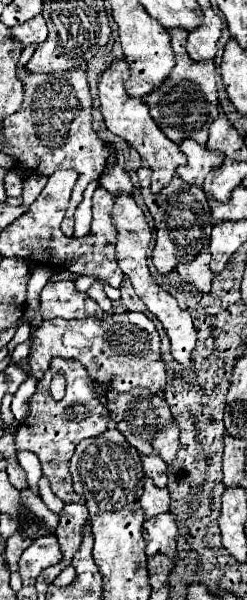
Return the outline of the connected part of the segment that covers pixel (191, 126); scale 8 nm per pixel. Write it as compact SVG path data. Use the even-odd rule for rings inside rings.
M177 29L171 35L171 47L175 53L175 69L173 75L165 79L165 85L161 89L155 89L149 93L145 103L151 109L151 117L159 125L159 129L175 143L181 143L185 139L193 139L199 145L207 145L209 137L209 125L219 115L219 101L217 101L217 85L215 85L215 65L211 61L207 63L195 63L187 51L187 33L183 29Z

